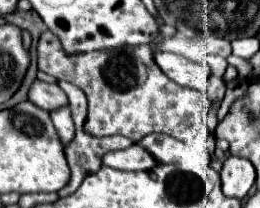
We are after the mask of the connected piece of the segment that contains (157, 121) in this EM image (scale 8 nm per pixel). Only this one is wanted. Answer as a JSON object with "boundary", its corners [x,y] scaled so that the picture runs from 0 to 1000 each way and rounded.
{"boundary":[[[169,149],[146,197],[146,332],[215,380],[246,380],[331,447],[331,639],[354,659],[477,649],[515,688],[577,639],[638,639],[708,688],[708,736],[685,803],[708,832],[792,861],[792,793],[812,788],[827,726],[819,668],[831,611],[815,630],[800,620],[800,553],[831,543],[835,572],[835,538],[812,529],[823,495],[792,476],[785,438],[715,428],[646,380],[585,274],[592,255],[569,216],[262,264],[238,245],[223,178],[192,149]]]}

